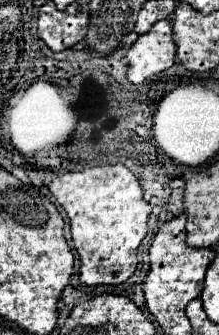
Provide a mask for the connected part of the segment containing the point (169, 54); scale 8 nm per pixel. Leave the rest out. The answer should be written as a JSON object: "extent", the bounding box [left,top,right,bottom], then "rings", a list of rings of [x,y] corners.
{"extent":[127,19,175,83],"rings":[[[169,19],[159,21],[151,31],[139,35],[127,51],[127,63],[127,79],[131,83],[143,83],[175,63],[175,43],[171,37]]]}

